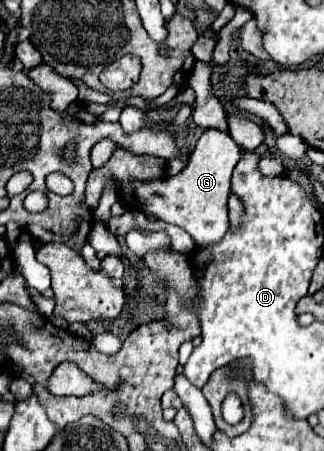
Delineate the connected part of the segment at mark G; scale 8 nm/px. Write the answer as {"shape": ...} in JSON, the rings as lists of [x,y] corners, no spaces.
{"shape":[[[218,129],[204,131],[182,173],[170,179],[166,177],[162,181],[136,185],[142,211],[158,215],[166,223],[182,227],[186,233],[190,233],[196,247],[206,247],[222,241],[222,237],[228,231],[226,201],[230,193],[230,175],[238,159],[240,159],[240,147],[228,133],[222,133]]]}

